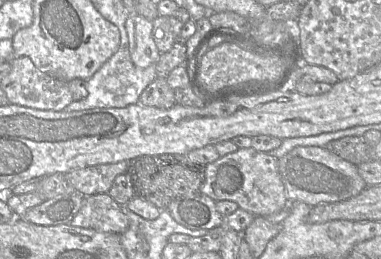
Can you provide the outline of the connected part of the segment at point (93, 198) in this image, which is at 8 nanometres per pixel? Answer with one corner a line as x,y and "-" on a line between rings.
109,193
85,196
82,207
71,222
72,226
91,228
106,233
124,233
129,219

